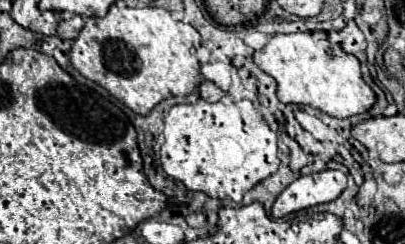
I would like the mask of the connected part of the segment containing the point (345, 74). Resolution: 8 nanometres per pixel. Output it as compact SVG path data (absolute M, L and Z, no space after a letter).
M312 33L272 35L264 49L254 51L254 63L276 79L278 99L282 103L310 105L340 119L364 113L374 105L374 91L364 83L358 59L344 53L340 45L332 45L328 39L316 39Z

